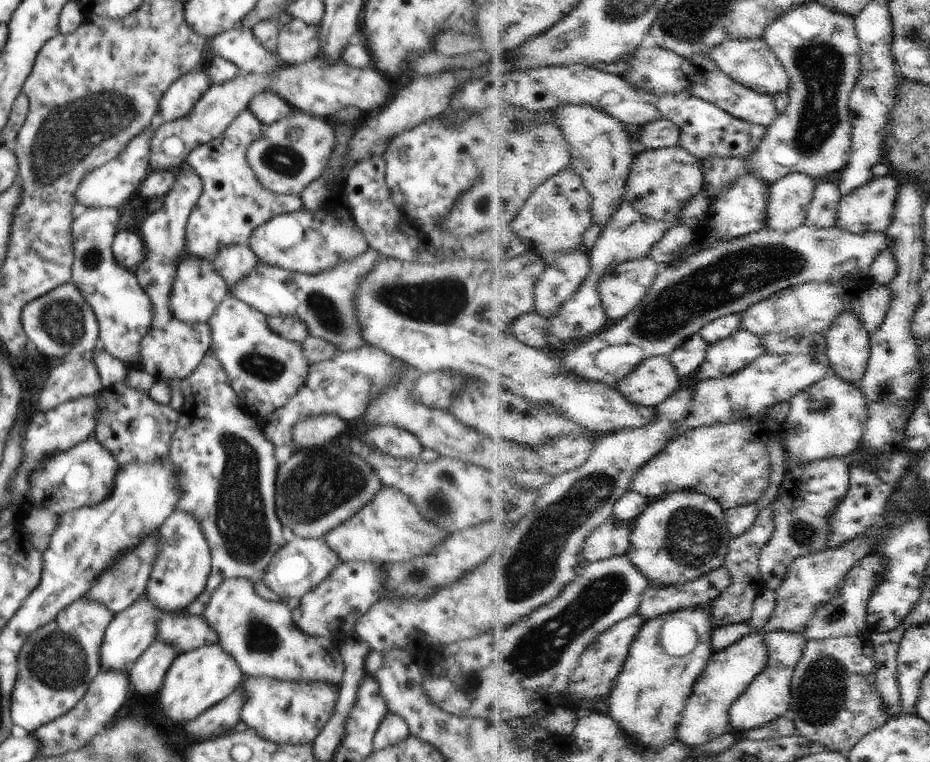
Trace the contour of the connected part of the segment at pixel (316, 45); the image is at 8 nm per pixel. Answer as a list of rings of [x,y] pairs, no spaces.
[[[293,20],[283,29],[280,28],[277,44],[277,58],[282,65],[299,65],[316,58],[320,48],[319,27],[306,23],[306,20]]]

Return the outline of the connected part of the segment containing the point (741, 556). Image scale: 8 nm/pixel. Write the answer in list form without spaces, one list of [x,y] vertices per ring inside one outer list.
[[[771,504],[764,509],[756,524],[740,538],[735,538],[731,544],[731,551],[727,556],[728,567],[733,576],[732,586],[719,599],[712,602],[712,612],[715,616],[715,628],[727,627],[735,624],[748,623],[755,611],[756,599],[766,588],[760,566],[763,550],[770,544],[776,532],[775,507]]]

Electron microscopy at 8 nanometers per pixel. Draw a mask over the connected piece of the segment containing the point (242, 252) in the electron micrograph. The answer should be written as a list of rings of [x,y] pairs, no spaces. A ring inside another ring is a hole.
[[[226,245],[219,249],[216,257],[208,257],[213,267],[220,272],[229,287],[239,283],[260,263],[248,245]]]

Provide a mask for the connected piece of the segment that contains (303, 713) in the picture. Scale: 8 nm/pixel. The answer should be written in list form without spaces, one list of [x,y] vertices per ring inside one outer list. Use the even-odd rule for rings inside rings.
[[[245,675],[240,686],[243,688],[243,708],[241,720],[248,729],[261,736],[264,740],[281,745],[306,745],[312,744],[317,734],[325,727],[325,724],[333,716],[333,706],[338,698],[340,687],[334,687],[323,681],[301,683],[294,681],[281,681],[268,677],[253,677]]]

